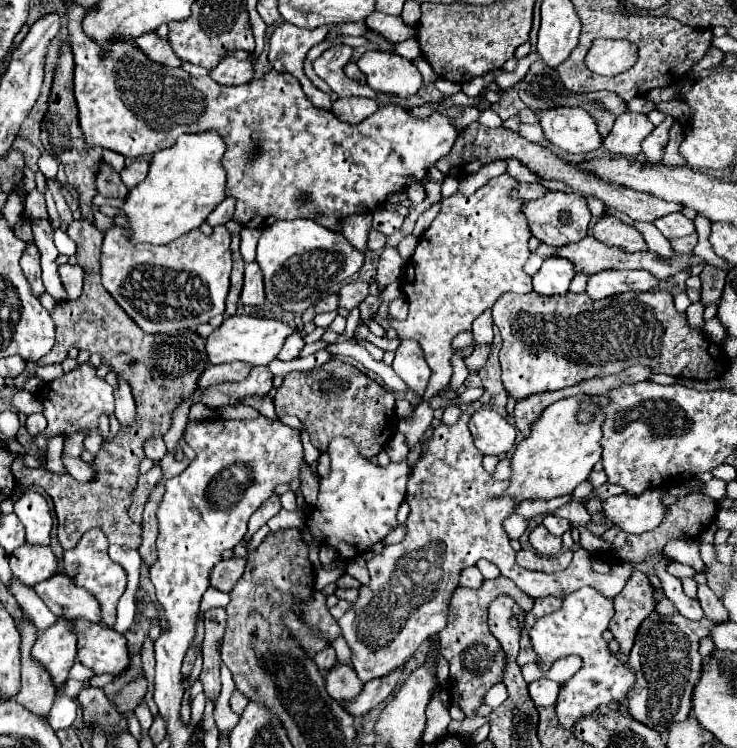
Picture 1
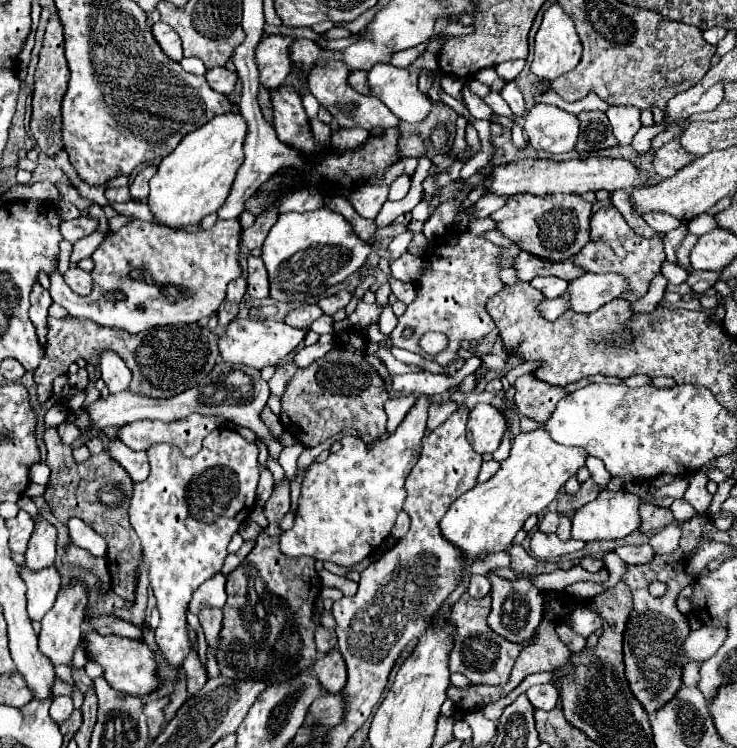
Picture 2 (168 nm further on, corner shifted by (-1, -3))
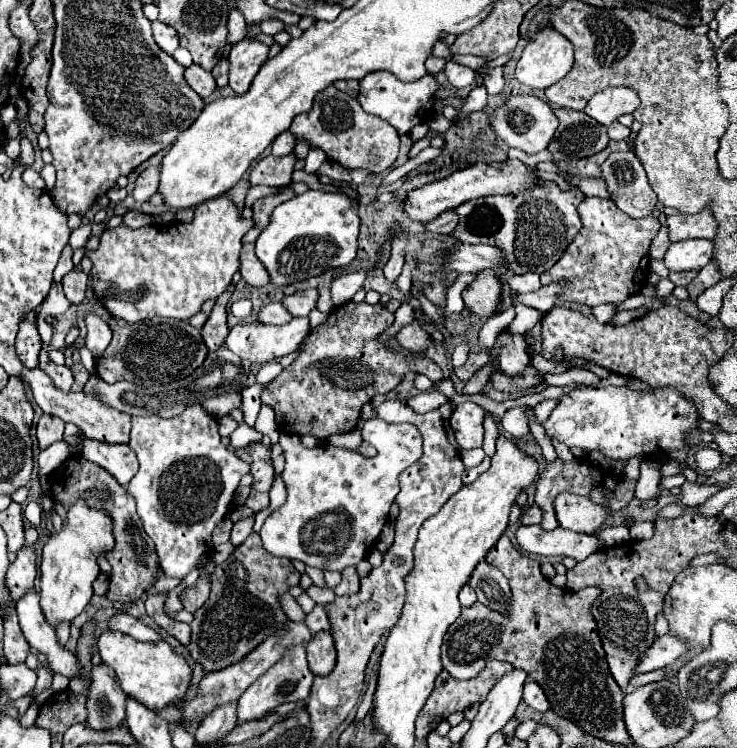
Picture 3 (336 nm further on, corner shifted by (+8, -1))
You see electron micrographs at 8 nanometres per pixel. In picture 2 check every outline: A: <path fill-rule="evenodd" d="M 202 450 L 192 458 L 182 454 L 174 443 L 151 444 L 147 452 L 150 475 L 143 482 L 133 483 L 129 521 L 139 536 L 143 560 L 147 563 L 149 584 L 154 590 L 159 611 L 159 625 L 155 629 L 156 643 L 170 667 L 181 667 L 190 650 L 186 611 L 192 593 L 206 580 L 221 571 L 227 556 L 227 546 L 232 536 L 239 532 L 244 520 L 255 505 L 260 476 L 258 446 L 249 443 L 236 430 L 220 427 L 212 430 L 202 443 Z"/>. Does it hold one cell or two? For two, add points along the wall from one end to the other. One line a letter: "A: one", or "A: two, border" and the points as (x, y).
A: one

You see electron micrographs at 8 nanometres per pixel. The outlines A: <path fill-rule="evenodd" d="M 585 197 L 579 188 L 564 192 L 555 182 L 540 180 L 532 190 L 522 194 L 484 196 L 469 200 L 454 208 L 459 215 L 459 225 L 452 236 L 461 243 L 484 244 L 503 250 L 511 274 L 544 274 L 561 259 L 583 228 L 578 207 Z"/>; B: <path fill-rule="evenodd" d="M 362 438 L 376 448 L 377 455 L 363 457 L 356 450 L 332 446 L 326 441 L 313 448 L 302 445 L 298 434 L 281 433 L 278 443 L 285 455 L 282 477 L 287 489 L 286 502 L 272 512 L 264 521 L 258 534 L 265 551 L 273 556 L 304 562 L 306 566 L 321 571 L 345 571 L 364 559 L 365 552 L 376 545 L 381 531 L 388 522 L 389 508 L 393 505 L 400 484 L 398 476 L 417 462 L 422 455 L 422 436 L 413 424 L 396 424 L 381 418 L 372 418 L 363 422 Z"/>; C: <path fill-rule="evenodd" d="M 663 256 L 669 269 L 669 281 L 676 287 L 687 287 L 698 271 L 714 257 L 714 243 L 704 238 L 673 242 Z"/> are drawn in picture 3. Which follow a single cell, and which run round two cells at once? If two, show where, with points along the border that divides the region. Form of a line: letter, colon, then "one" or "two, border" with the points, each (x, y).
A: one
B: one
C: two, border (669, 271), (683, 270), (697, 271)

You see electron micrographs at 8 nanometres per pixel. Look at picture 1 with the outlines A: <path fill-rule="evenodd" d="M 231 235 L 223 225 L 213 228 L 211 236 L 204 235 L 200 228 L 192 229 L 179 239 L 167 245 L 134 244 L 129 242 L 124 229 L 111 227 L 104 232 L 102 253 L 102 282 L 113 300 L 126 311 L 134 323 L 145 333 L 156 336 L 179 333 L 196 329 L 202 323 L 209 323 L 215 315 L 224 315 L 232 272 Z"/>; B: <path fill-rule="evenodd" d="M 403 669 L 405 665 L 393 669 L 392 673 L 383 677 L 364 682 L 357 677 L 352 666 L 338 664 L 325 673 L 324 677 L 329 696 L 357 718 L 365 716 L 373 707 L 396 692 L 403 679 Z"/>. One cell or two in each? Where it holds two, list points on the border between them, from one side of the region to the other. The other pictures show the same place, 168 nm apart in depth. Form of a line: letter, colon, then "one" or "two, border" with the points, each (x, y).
A: one
B: two, border (364, 682), (362, 688), (352, 700), (341, 703)

